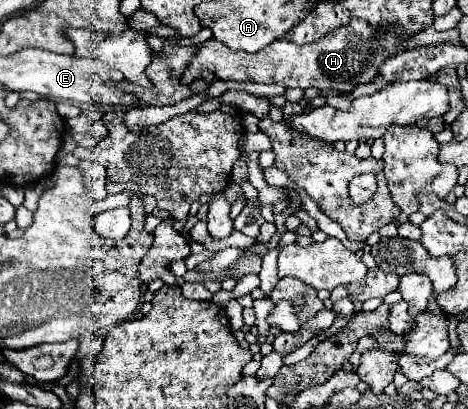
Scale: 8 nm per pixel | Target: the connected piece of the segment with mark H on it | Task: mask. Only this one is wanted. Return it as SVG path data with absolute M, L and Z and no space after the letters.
M352 19L348 25L328 33L326 37L308 43L308 45L296 45L288 39L280 39L270 43L266 49L258 53L244 53L228 49L224 43L210 39L200 49L198 55L194 55L192 63L182 75L182 83L196 81L204 71L212 71L218 79L224 81L252 81L252 83L276 83L282 87L316 87L316 89L330 89L338 93L348 93L356 85L370 83L378 73L380 65L394 57L398 51L408 49L408 43L412 37L400 37L402 33L396 31L396 27L372 27L364 19Z

